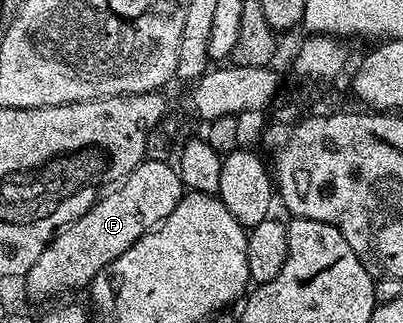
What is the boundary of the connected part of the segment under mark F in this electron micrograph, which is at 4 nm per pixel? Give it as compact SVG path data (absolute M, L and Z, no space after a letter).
M144 158L132 171L125 176L114 189L99 196L99 200L77 221L64 227L54 239L48 243L46 249L33 261L33 265L25 276L27 291L31 295L63 295L74 287L90 288L91 282L105 269L105 265L112 263L133 241L137 241L146 231L153 230L173 213L173 209L183 200L185 188L178 170L170 162L162 159Z

